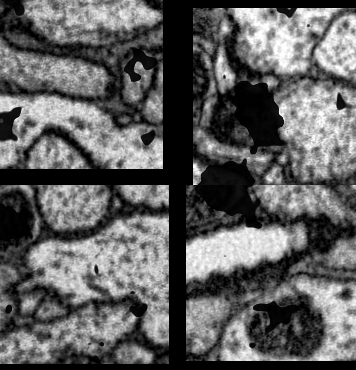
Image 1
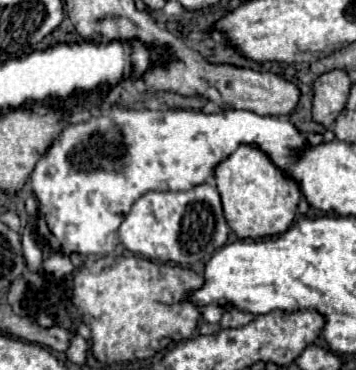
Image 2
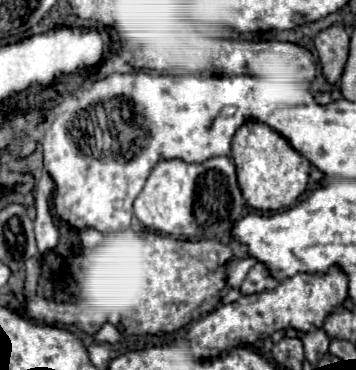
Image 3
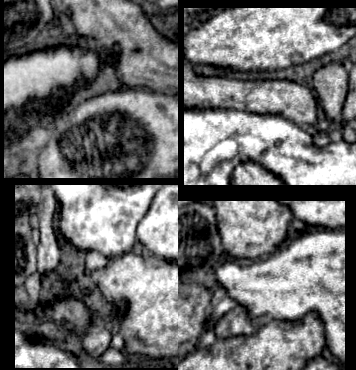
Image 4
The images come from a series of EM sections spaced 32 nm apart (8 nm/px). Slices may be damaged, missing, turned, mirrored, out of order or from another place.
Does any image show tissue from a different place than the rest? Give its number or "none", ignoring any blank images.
none

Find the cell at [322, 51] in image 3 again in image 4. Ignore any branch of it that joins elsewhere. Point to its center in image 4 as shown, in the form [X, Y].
[331, 80]

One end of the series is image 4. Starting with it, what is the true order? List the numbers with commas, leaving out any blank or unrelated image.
4, 3, 1, 2

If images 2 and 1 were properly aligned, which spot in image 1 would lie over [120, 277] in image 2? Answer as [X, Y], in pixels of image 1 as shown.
[313, 100]

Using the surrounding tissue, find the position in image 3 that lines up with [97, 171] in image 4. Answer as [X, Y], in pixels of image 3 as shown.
[103, 153]

